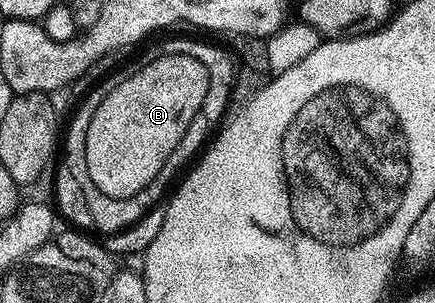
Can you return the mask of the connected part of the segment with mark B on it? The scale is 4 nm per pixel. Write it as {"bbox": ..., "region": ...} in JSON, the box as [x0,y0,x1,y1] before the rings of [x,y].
{"bbox":[87,56,206,196],"region":[[[165,56],[159,58],[159,63],[152,63],[146,71],[140,72],[134,79],[127,80],[127,83],[119,87],[119,90],[103,103],[103,107],[99,108],[99,114],[91,125],[88,139],[90,166],[87,169],[94,176],[96,184],[111,195],[130,195],[134,192],[138,196],[142,191],[148,190],[170,153],[182,144],[182,138],[190,121],[204,110],[205,87],[206,76],[203,67],[195,63],[194,59]]]}

